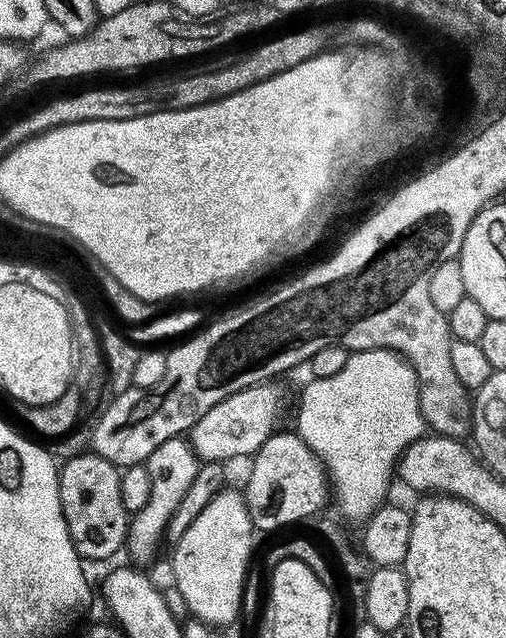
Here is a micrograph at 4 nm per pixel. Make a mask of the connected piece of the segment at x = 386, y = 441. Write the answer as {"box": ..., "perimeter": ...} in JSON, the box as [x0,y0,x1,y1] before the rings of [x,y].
{"box":[297,350,424,519],"perimeter":[[[357,350],[345,360],[345,368],[341,368],[337,376],[311,378],[308,383],[299,398],[297,433],[327,471],[334,501],[335,498],[339,501],[340,508],[349,517],[366,519],[386,499],[383,497],[391,486],[391,476],[393,480],[399,458],[407,446],[424,437],[417,376],[411,365],[392,350]]]}

